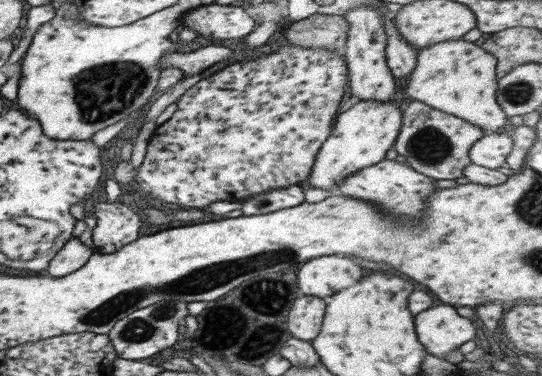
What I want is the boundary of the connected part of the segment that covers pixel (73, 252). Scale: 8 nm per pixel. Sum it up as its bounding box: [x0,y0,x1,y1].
[46,237,94,277]

